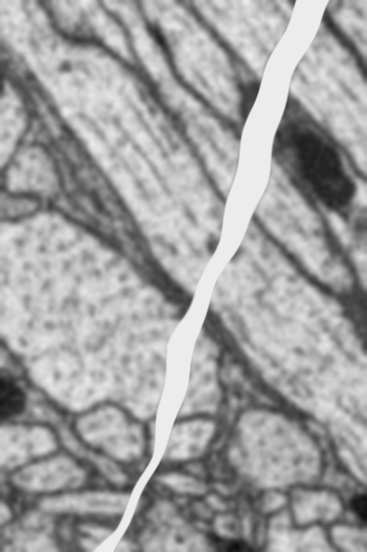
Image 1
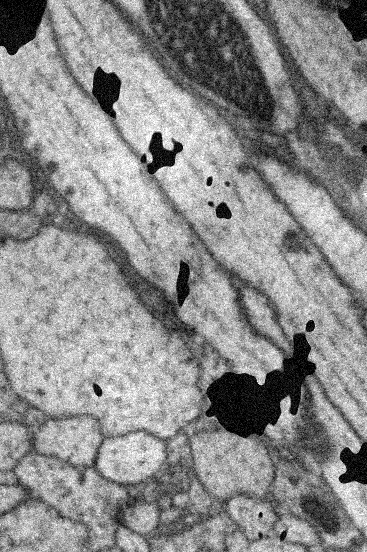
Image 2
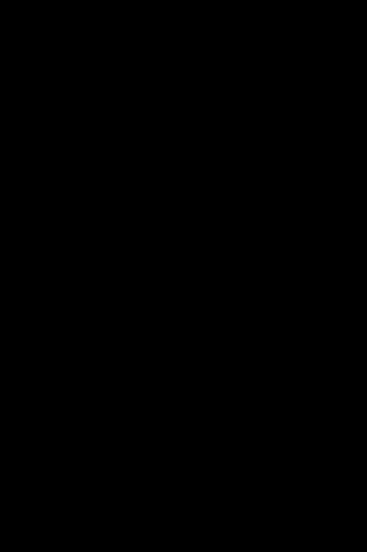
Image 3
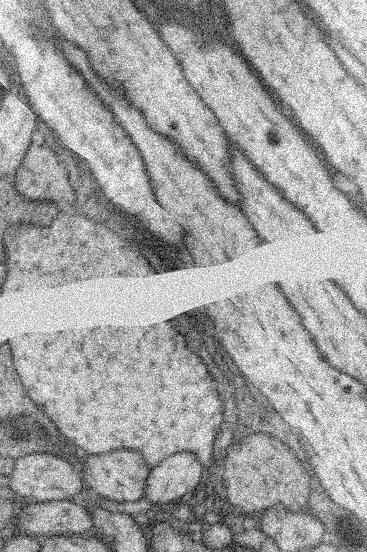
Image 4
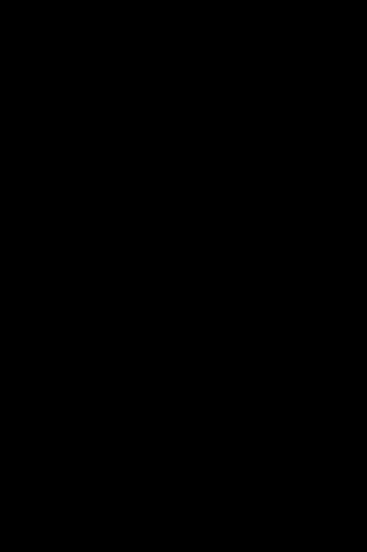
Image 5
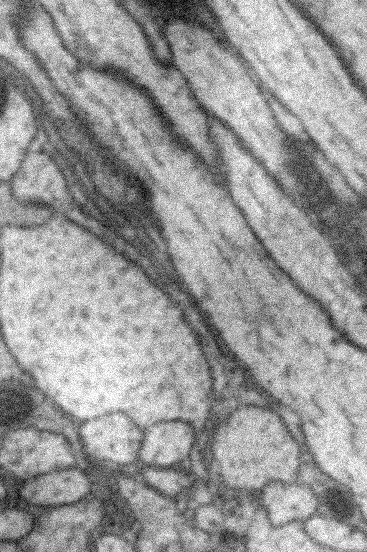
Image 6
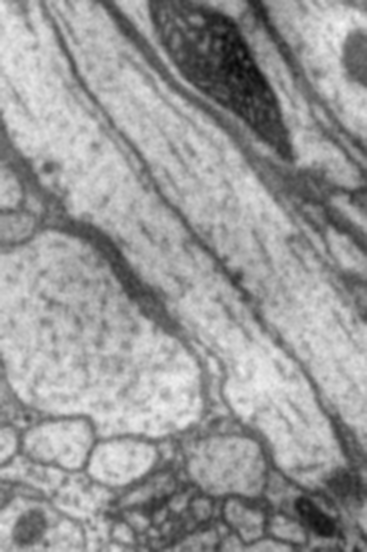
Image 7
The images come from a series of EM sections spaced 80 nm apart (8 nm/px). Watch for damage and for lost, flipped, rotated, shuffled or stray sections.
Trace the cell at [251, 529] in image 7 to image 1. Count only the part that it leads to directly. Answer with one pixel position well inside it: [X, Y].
[324, 507]

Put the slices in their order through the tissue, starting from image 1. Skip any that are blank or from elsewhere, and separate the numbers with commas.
1, 6, 4, 2, 7

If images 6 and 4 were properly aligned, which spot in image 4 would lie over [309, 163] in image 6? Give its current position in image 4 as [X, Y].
[293, 135]

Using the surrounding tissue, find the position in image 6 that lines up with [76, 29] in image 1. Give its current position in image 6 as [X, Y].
[89, 34]

